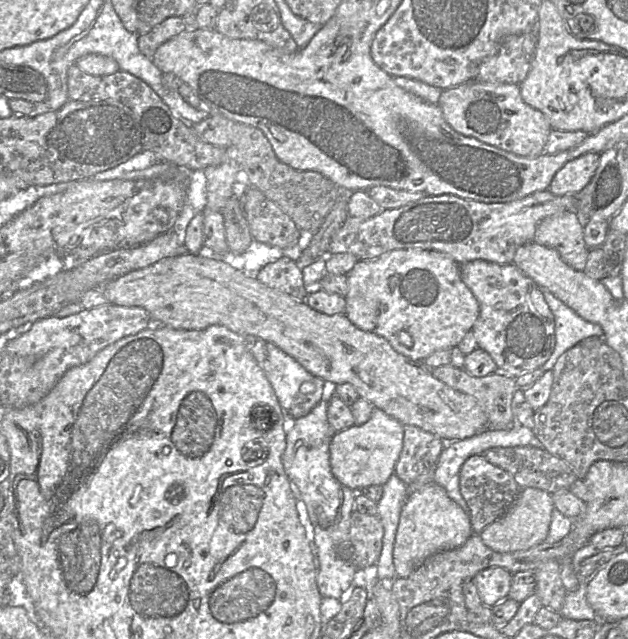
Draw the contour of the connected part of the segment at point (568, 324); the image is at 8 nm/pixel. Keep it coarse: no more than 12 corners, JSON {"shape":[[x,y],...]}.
{"shape":[[541,289],[555,322],[555,346],[540,367],[550,371],[568,349],[588,338],[603,338],[588,322]]}

